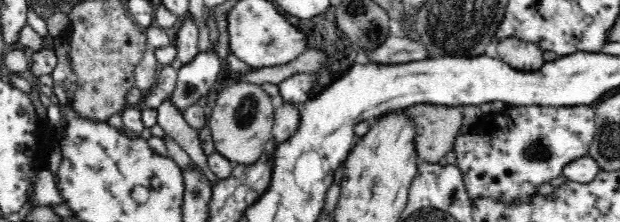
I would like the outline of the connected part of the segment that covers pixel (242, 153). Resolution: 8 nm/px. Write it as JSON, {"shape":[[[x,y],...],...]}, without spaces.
{"shape":[[[233,83],[217,94],[216,106],[208,118],[215,152],[233,164],[254,164],[266,150],[268,140],[272,138],[274,125],[274,106],[272,98],[260,85]]]}

